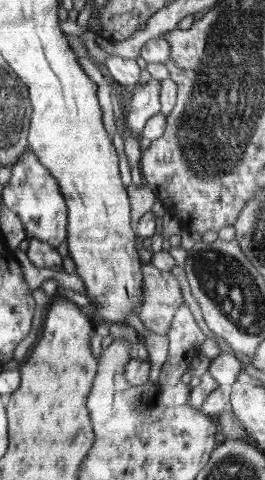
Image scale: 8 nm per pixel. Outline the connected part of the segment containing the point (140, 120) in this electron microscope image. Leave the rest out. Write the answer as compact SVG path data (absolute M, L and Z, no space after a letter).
M152 78L130 98L125 110L126 127L138 138L141 137L147 121L160 112L160 89L160 79Z

